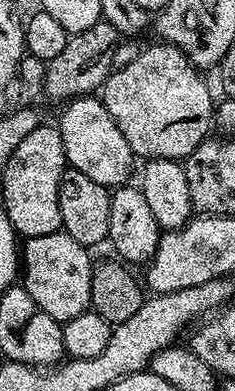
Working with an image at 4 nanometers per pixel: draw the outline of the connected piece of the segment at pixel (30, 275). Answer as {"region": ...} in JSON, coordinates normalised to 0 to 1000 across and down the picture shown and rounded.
{"region":[[[272,588],[123,606],[89,627],[85,675],[102,688],[85,706],[89,724],[119,742],[136,772],[153,772],[153,783],[174,798],[204,803],[204,813],[277,824],[357,803],[387,785],[383,744],[391,742],[396,683],[391,662],[383,665],[383,655],[366,645],[379,645],[370,627],[323,619],[323,609],[306,609]]]}

